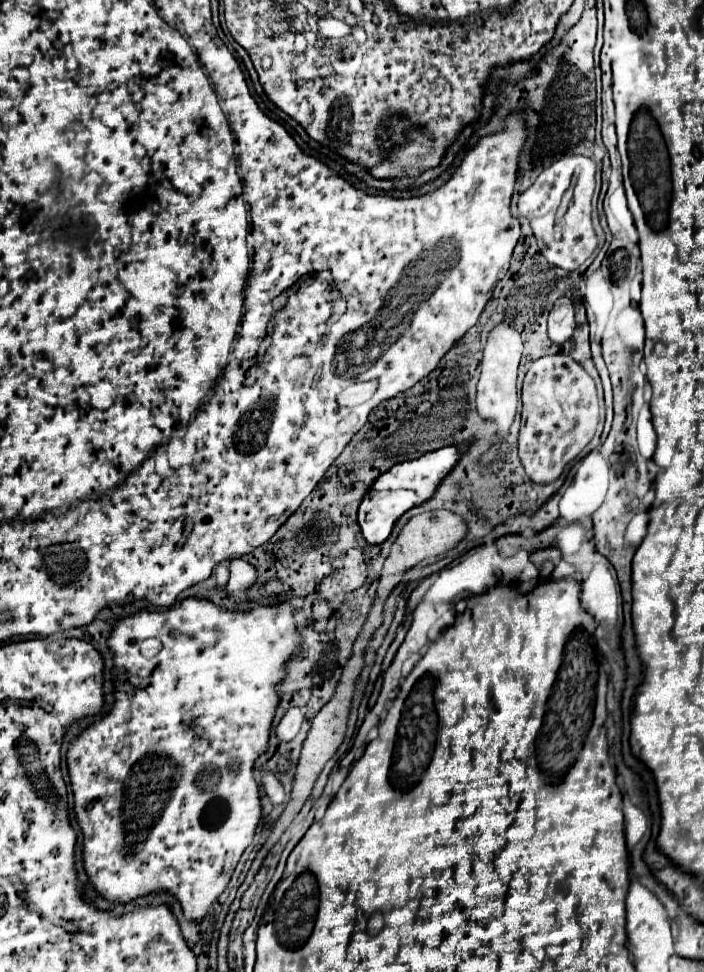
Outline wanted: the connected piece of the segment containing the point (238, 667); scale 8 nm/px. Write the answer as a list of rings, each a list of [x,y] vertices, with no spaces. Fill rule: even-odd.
[[[189,597],[165,611],[141,611],[133,617],[121,619],[109,635],[109,647],[113,651],[115,667],[121,669],[117,677],[119,685],[115,689],[115,705],[109,711],[109,715],[105,715],[99,723],[93,723],[91,727],[87,727],[67,751],[67,767],[69,767],[71,787],[73,787],[75,815],[83,833],[85,871],[93,887],[111,901],[127,903],[139,895],[163,889],[163,891],[171,891],[181,901],[181,907],[187,919],[201,921],[207,909],[213,905],[213,901],[223,893],[225,885],[229,883],[231,873],[241,853],[251,843],[255,827],[261,819],[259,787],[251,771],[253,771],[253,761],[263,751],[267,751],[269,729],[275,715],[275,707],[279,703],[275,683],[283,679],[287,659],[299,649],[299,635],[297,635],[297,627],[293,619],[293,607],[279,605],[275,609],[269,609],[267,605],[249,605],[247,611],[227,611],[227,609],[211,605],[205,599]],[[145,639],[161,641],[161,651],[155,657],[141,655],[141,643]]]

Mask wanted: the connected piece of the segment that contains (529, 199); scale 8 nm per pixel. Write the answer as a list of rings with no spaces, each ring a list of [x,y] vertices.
[[[565,155],[549,165],[535,183],[521,193],[519,213],[529,219],[541,255],[565,271],[575,271],[597,247],[592,223],[592,196],[596,164],[583,155]]]

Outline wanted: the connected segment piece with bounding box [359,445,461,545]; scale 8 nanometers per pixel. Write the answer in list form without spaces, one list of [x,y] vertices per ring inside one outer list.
[[[443,447],[431,453],[425,453],[419,459],[413,461],[403,461],[393,465],[387,473],[381,473],[373,485],[369,487],[369,493],[365,493],[361,505],[359,505],[359,527],[361,527],[361,535],[363,539],[373,545],[373,543],[383,543],[395,521],[411,507],[421,505],[423,501],[427,501],[433,495],[433,489],[437,489],[437,485],[441,483],[441,479],[455,467],[455,463],[459,461],[461,451],[457,447]]]

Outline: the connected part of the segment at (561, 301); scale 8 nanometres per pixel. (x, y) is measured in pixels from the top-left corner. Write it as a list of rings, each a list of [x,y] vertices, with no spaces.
[[[559,297],[549,313],[549,339],[555,345],[563,345],[573,337],[575,317],[573,303],[569,297]]]

